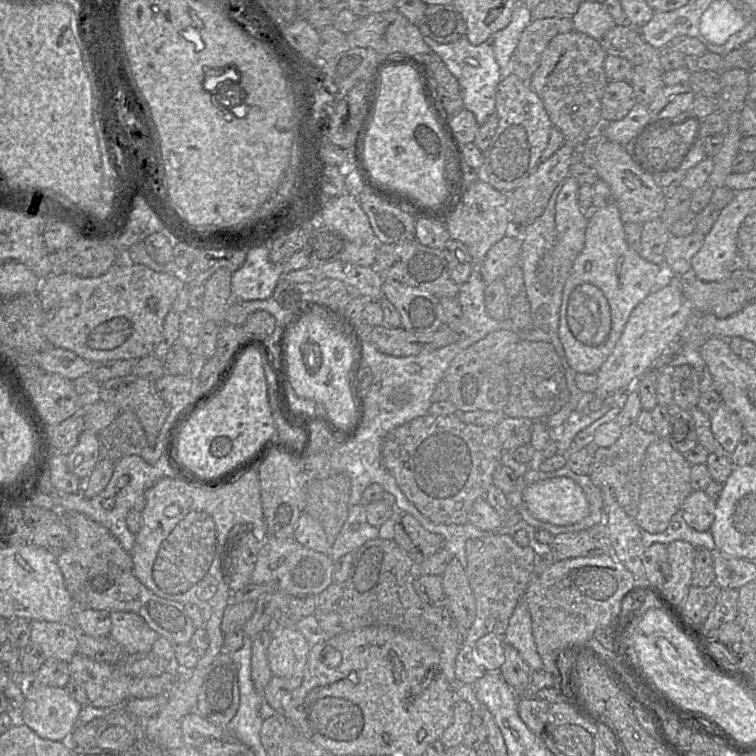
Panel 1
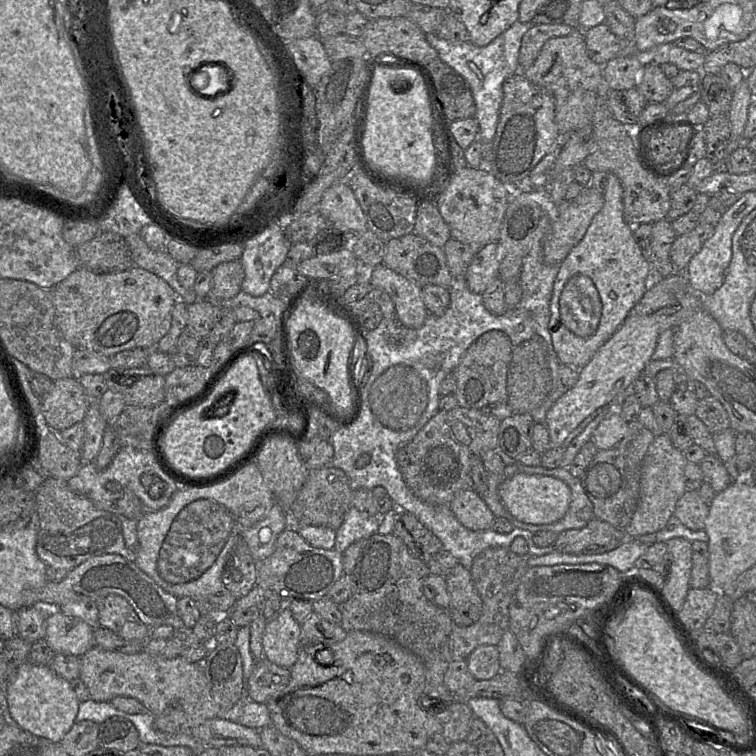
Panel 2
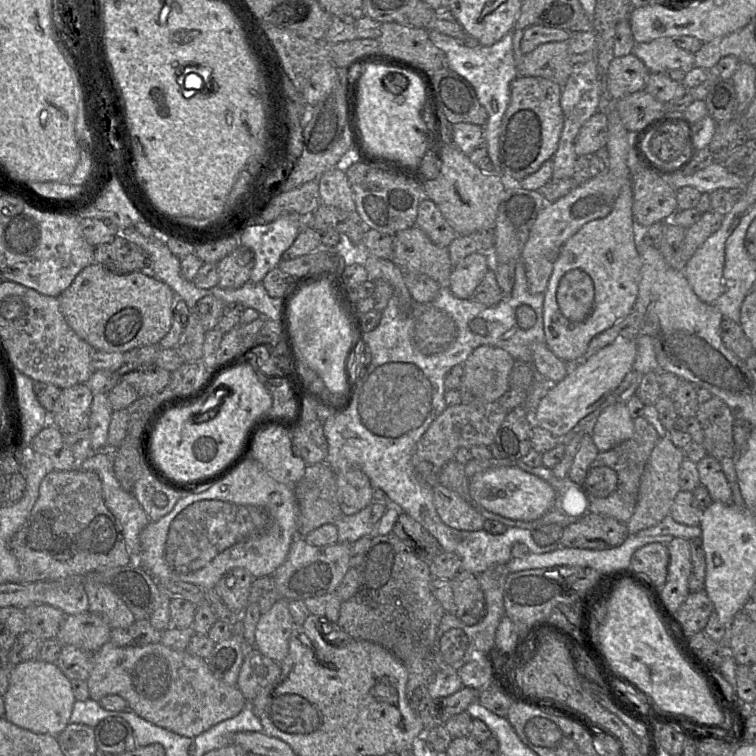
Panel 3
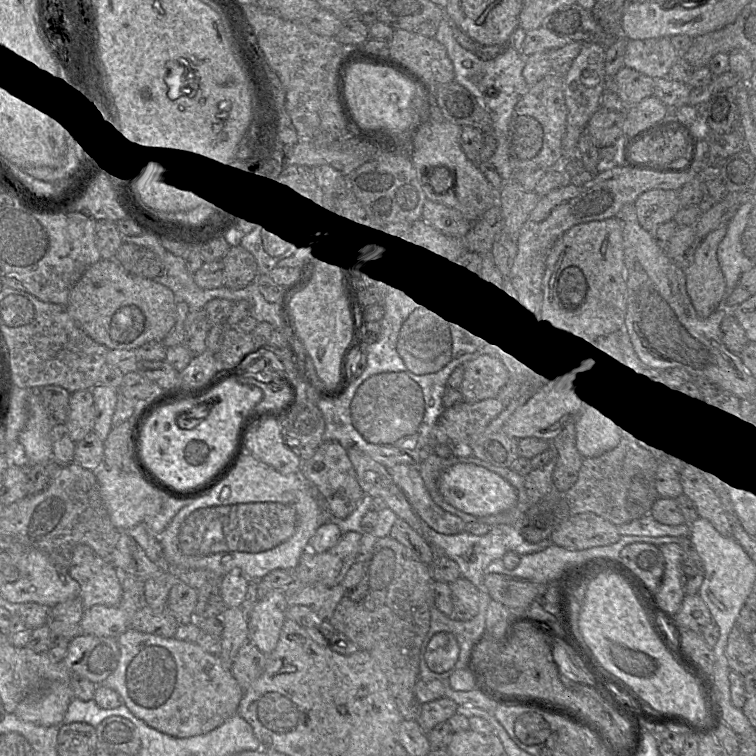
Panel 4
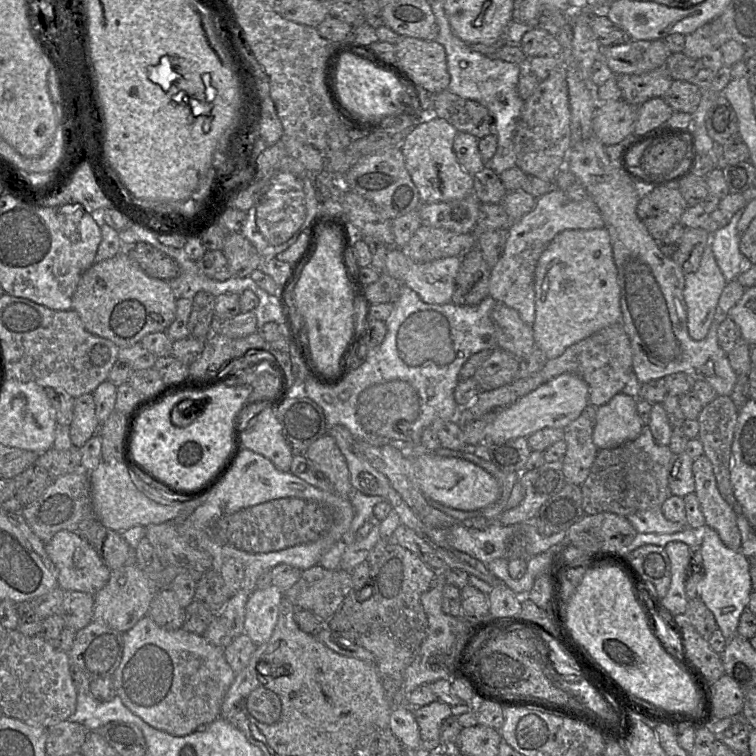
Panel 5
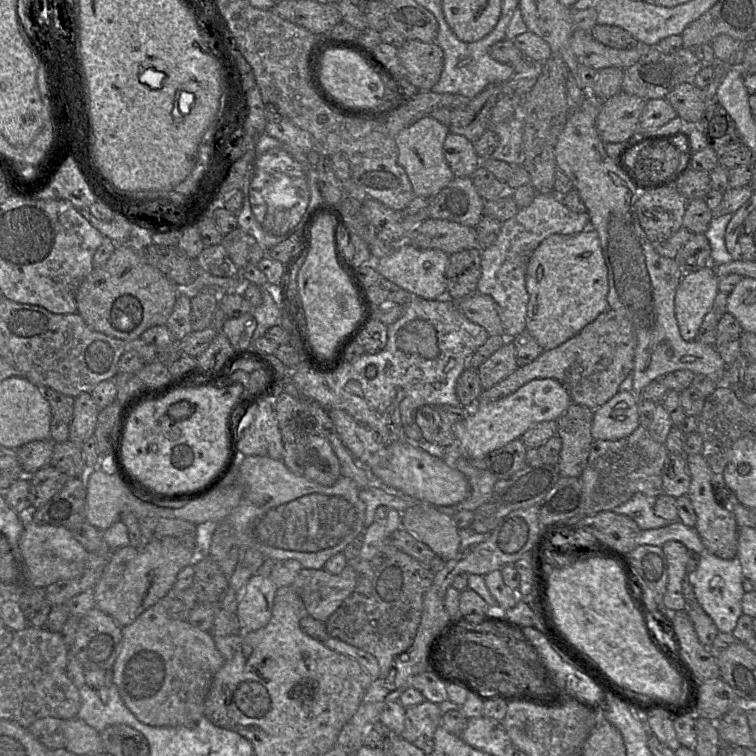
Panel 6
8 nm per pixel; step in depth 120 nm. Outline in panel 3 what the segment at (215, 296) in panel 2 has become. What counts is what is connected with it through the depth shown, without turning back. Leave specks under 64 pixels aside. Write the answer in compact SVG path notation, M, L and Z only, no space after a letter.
M239 245L232 253L217 263L219 275L218 286L236 289L250 280L250 274L255 264L253 251Z

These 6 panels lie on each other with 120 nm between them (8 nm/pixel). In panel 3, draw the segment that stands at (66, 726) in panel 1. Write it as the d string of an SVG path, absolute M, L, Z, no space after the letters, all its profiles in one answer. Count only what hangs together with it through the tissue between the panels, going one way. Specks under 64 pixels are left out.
M29 660L13 666L8 690L3 696L5 716L14 725L39 734L57 736L70 723L76 701L69 680L56 663Z

